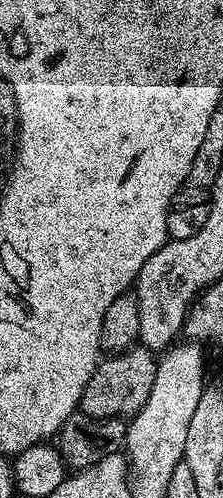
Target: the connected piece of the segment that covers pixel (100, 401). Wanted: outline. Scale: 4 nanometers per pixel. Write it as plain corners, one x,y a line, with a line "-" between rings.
141,345
103,358
95,367
88,385
84,385
81,414
93,419
129,420
141,409
144,401
148,401
148,393
152,393
152,381
156,381
157,368
158,359
155,352

